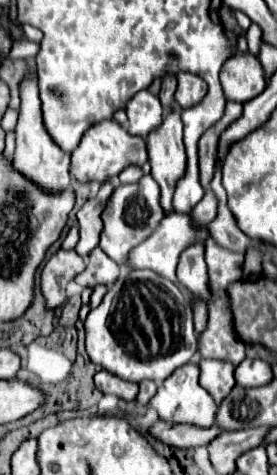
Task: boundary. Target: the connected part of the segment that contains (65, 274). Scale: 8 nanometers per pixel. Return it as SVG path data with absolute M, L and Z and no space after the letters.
M60 248L42 270L42 294L48 302L48 308L60 308L66 300L66 284L74 280L86 268L84 258L76 250Z

